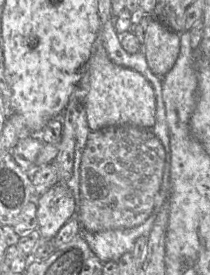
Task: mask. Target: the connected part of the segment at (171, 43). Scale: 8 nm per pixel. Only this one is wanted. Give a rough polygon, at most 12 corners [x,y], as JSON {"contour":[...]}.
{"contour":[[153,18],[141,48],[163,77],[179,56],[180,33]]}

